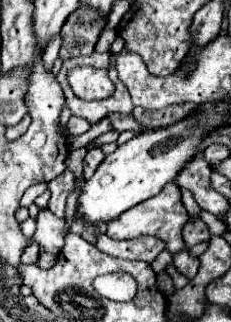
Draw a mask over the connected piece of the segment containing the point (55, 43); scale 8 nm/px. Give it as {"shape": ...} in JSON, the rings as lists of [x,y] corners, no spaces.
{"shape":[[[55,36],[49,44],[47,44],[47,48],[45,48],[45,54],[43,54],[43,62],[45,62],[45,70],[53,70],[53,62],[57,60],[57,56],[59,56],[59,46],[61,46],[61,38],[59,36]]]}

